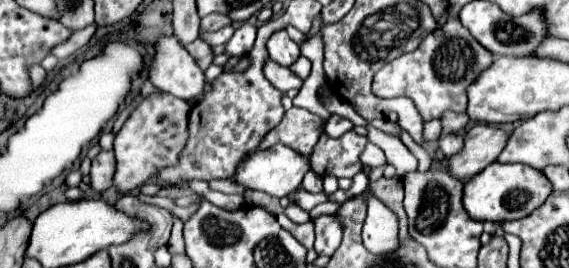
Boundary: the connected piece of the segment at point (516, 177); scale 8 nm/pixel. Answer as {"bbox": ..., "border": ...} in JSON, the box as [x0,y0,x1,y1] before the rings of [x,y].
{"bbox":[464,163,552,221],"border":[[[490,163],[484,171],[476,173],[464,183],[464,207],[476,221],[510,221],[522,219],[536,211],[552,193],[552,183],[542,171],[532,169],[524,163]]]}

